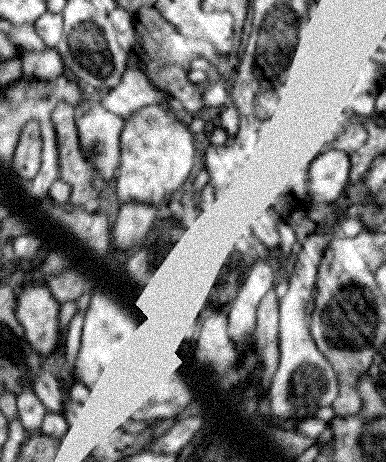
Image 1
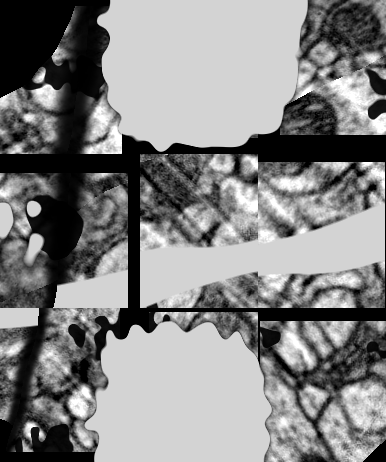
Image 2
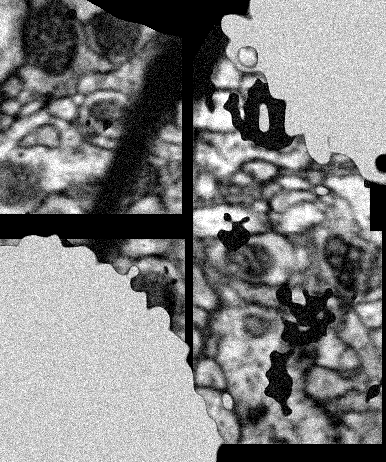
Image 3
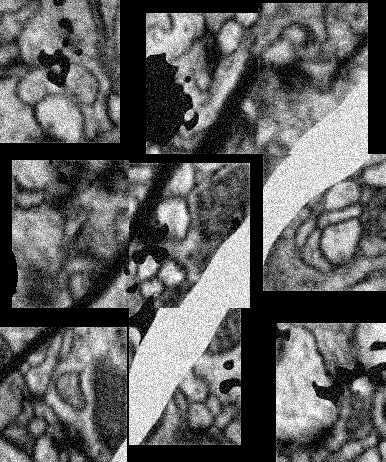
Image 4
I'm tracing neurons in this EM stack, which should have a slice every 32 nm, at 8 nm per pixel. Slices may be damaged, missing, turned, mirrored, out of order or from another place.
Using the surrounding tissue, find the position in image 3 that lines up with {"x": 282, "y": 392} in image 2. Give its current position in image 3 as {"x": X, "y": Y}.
{"x": 227, "y": 353}

